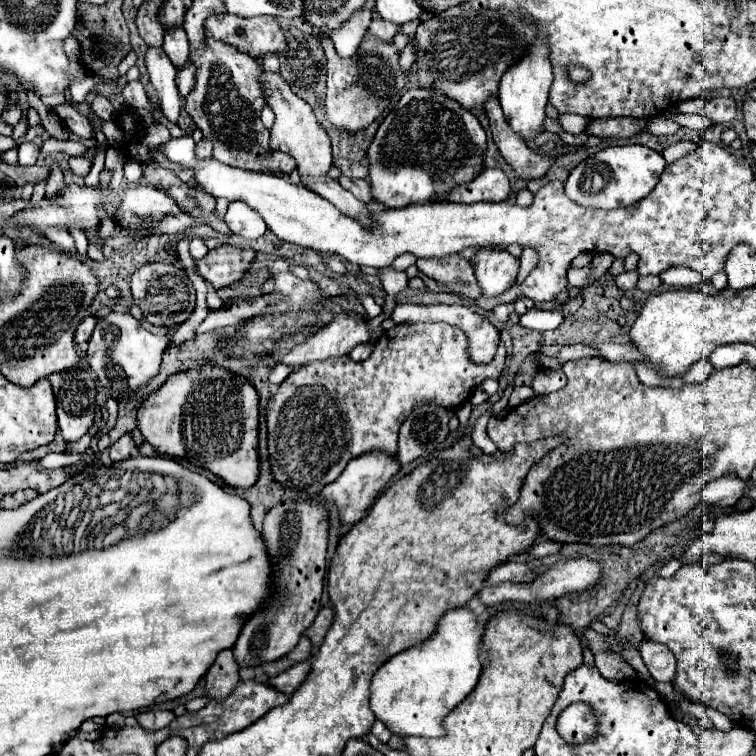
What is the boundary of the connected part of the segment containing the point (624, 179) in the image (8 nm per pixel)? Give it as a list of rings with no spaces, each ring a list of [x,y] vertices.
[[[640,144],[610,146],[586,158],[570,172],[566,180],[566,194],[574,202],[586,208],[610,210],[610,208],[630,206],[642,200],[656,186],[664,166],[666,166],[666,160],[662,158],[662,154],[648,146],[640,146]]]

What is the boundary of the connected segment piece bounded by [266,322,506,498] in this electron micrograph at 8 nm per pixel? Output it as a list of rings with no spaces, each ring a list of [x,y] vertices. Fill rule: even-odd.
[[[416,322],[416,324],[398,324],[396,328],[392,328],[392,330],[388,330],[384,336],[380,336],[380,340],[376,342],[376,346],[374,346],[374,352],[370,354],[370,358],[366,358],[364,362],[354,362],[354,360],[350,360],[348,356],[340,356],[340,358],[328,358],[328,360],[324,360],[324,362],[312,362],[312,364],[306,364],[306,366],[302,366],[298,372],[294,370],[282,384],[280,384],[280,388],[278,388],[278,392],[270,398],[270,402],[268,402],[268,406],[266,406],[266,428],[268,428],[268,454],[270,454],[270,458],[268,458],[268,462],[270,462],[270,470],[272,470],[272,478],[274,478],[274,482],[276,484],[280,484],[280,486],[284,486],[286,490],[294,490],[296,494],[304,494],[304,496],[308,496],[308,498],[314,498],[314,496],[318,496],[318,492],[326,486],[326,484],[330,484],[330,482],[334,482],[338,476],[340,476],[340,472],[344,470],[344,466],[352,460],[352,458],[356,458],[356,456],[362,456],[362,454],[368,454],[368,452],[374,452],[374,450],[380,450],[380,452],[384,452],[384,454],[390,454],[390,456],[394,456],[396,452],[398,452],[398,430],[400,430],[400,426],[402,426],[402,422],[412,414],[412,408],[416,408],[416,404],[424,404],[424,402],[430,402],[430,404],[436,404],[436,406],[440,406],[440,408],[448,408],[448,410],[456,410],[458,406],[462,406],[464,402],[466,402],[466,398],[470,398],[470,392],[472,392],[472,388],[478,388],[478,384],[482,384],[482,380],[486,380],[486,378],[494,378],[494,380],[498,380],[500,378],[500,374],[502,374],[502,368],[504,368],[504,346],[500,344],[498,346],[498,352],[496,352],[496,356],[494,356],[494,360],[492,362],[488,362],[488,364],[476,364],[476,362],[472,362],[472,358],[470,358],[470,348],[468,348],[468,336],[460,330],[460,328],[456,328],[456,326],[450,326],[450,324],[446,324],[446,322]],[[310,460],[314,460],[314,478],[310,476]]]

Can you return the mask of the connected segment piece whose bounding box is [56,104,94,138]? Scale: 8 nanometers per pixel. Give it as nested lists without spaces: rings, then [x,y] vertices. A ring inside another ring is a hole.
[[[60,104],[56,106],[56,114],[60,116],[60,120],[68,126],[68,130],[80,138],[94,138],[94,130],[88,122],[86,116],[82,116],[80,112],[76,112],[70,104]]]

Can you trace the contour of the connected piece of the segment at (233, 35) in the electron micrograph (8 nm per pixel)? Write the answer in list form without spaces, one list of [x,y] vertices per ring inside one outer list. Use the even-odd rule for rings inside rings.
[[[212,14],[206,18],[206,32],[210,38],[224,40],[238,52],[254,58],[280,54],[288,48],[284,30],[276,22],[276,16],[240,18],[232,14]]]

